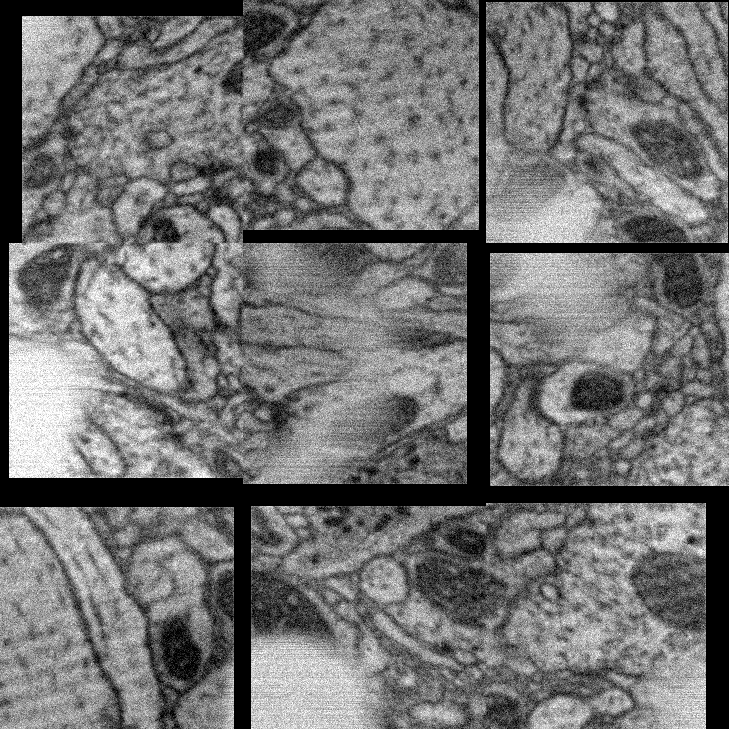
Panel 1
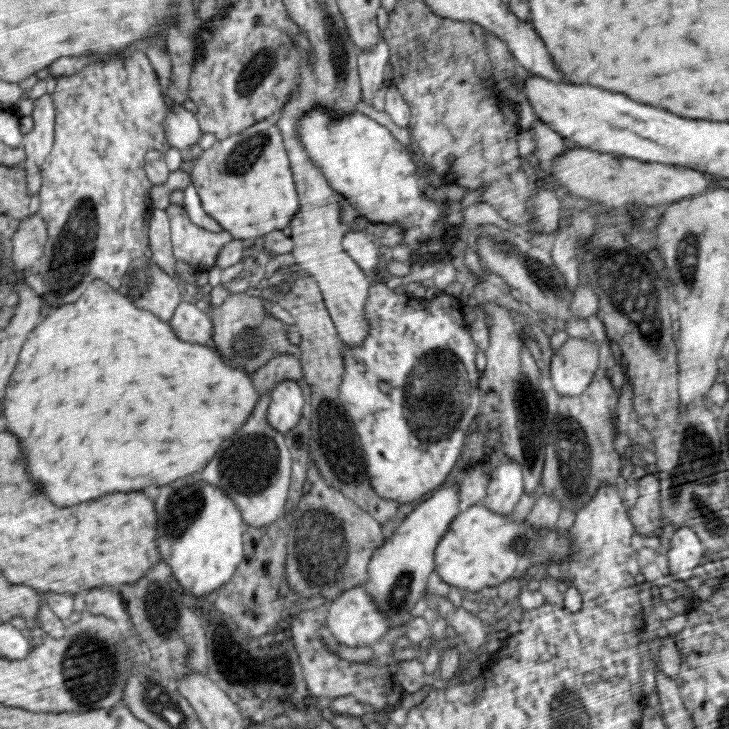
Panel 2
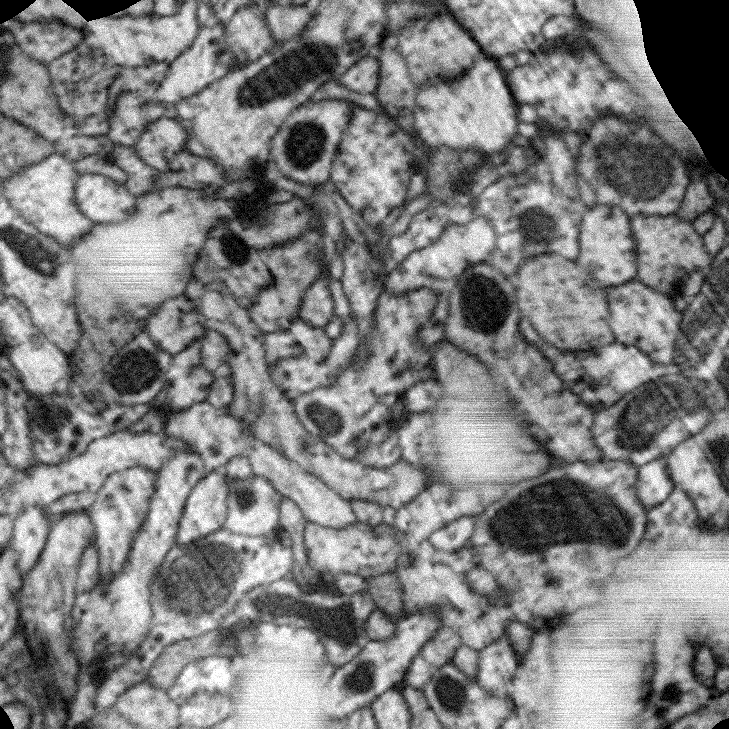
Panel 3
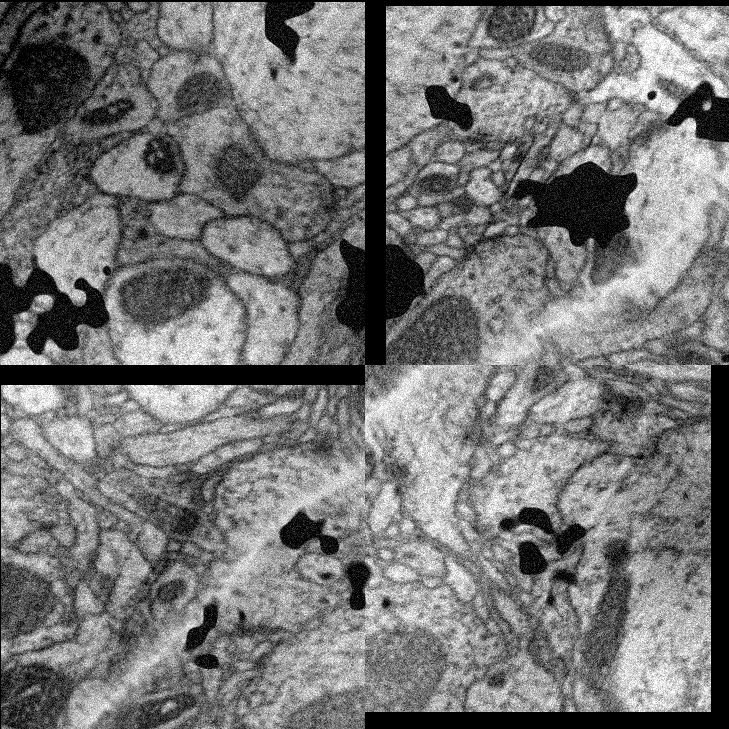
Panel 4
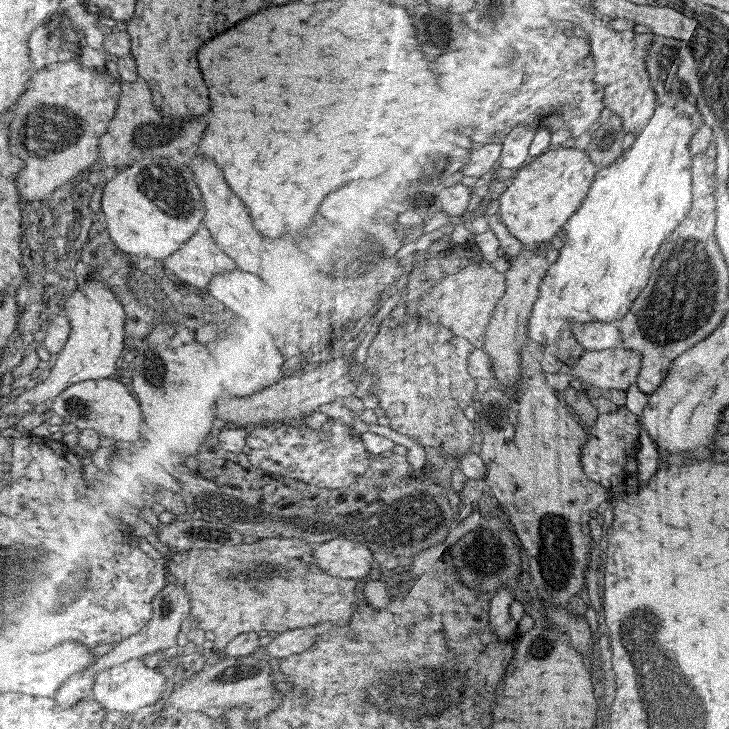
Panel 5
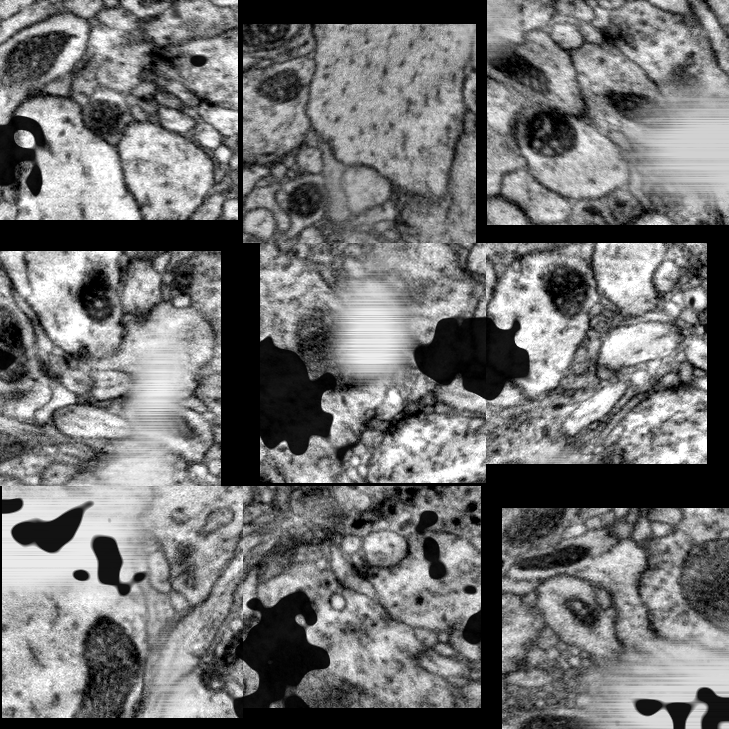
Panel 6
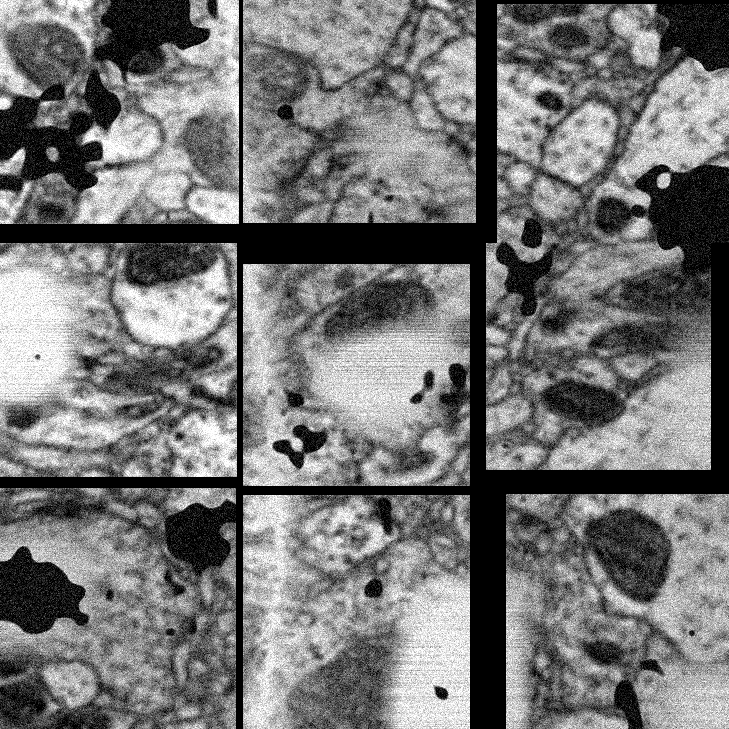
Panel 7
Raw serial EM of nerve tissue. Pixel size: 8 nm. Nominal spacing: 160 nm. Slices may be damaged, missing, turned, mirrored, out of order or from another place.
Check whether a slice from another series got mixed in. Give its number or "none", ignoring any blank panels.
3

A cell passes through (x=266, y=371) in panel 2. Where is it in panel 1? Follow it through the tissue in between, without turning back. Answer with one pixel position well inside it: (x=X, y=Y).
(x=377, y=275)

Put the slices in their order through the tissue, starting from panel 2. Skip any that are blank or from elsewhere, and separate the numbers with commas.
2, 1, 5, 6, 4, 7

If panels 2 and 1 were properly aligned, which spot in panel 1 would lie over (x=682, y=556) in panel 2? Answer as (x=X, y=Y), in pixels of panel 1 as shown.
(x=535, y=717)

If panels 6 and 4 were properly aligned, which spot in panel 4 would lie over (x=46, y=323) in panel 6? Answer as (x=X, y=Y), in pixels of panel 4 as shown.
(x=671, y=303)

